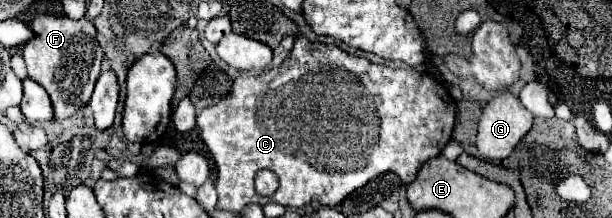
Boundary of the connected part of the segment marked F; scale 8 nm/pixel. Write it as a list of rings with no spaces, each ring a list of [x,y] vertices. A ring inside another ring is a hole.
[[[36,16],[30,28],[34,36],[22,48],[28,76],[50,94],[56,120],[70,118],[90,102],[96,78],[100,74],[104,52],[98,42],[98,32],[88,18],[70,20],[64,16]]]

